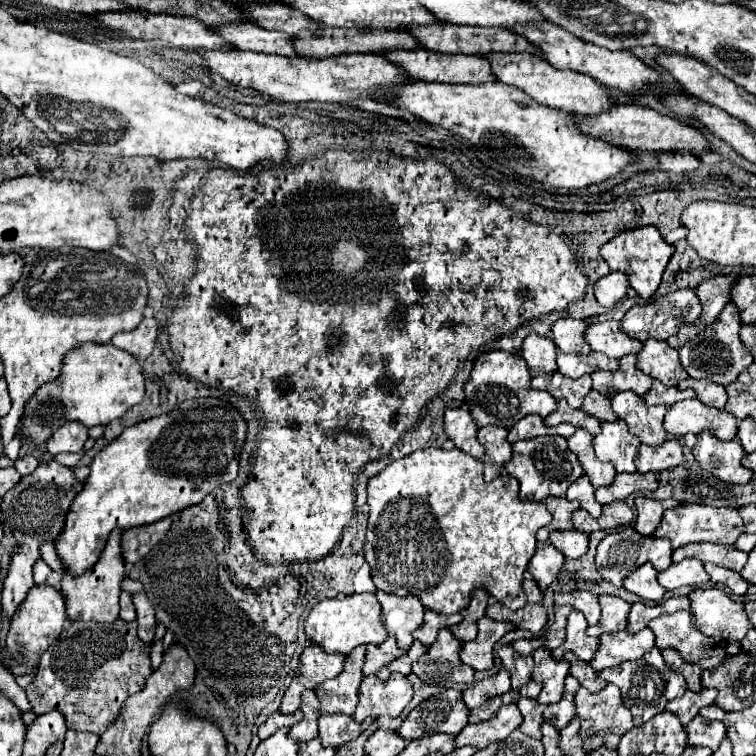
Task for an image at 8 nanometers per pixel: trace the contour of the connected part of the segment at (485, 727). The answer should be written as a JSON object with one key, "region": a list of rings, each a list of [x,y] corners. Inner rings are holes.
{"region":[[[516,705],[502,707],[494,719],[480,725],[468,725],[460,735],[456,735],[454,747],[462,745],[474,745],[478,751],[486,749],[490,743],[496,743],[500,739],[506,739],[518,725],[522,723],[522,715]]]}

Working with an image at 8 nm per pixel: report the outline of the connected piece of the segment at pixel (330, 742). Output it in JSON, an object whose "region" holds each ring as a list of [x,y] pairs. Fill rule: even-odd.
{"region":[[[322,715],[318,719],[318,729],[320,729],[320,739],[324,747],[340,747],[346,741],[356,739],[372,719],[364,719],[362,723],[356,723],[348,715]]]}

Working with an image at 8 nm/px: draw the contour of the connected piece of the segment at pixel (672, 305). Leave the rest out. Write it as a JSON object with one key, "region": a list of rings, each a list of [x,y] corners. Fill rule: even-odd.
{"region":[[[680,289],[680,291],[668,293],[660,299],[654,299],[646,305],[634,305],[622,319],[622,331],[638,341],[646,341],[650,337],[652,339],[668,339],[668,337],[676,335],[684,323],[698,321],[700,313],[702,313],[702,305],[700,305],[696,291],[694,289]]]}

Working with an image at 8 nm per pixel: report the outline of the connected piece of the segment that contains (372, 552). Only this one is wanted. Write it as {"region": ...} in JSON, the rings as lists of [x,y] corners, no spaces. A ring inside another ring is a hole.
{"region":[[[418,449],[392,461],[368,481],[368,507],[370,519],[364,557],[372,569],[376,589],[400,597],[414,595],[426,609],[444,615],[466,609],[472,589],[478,587],[484,587],[496,601],[512,611],[524,607],[524,571],[536,553],[536,533],[550,523],[552,513],[542,501],[522,501],[514,477],[498,475],[494,481],[486,483],[484,463],[480,459],[472,459],[460,449]]]}

